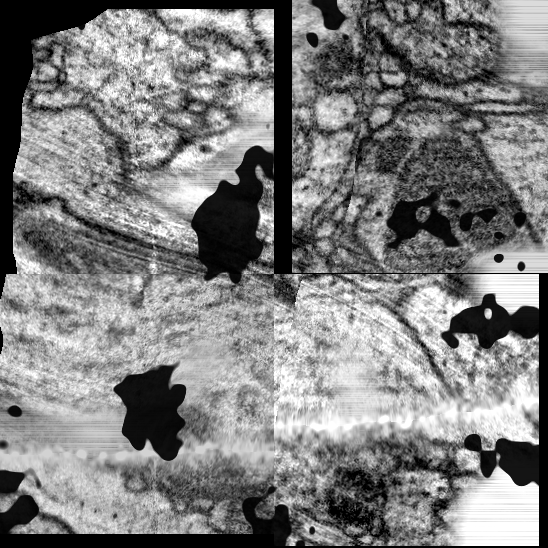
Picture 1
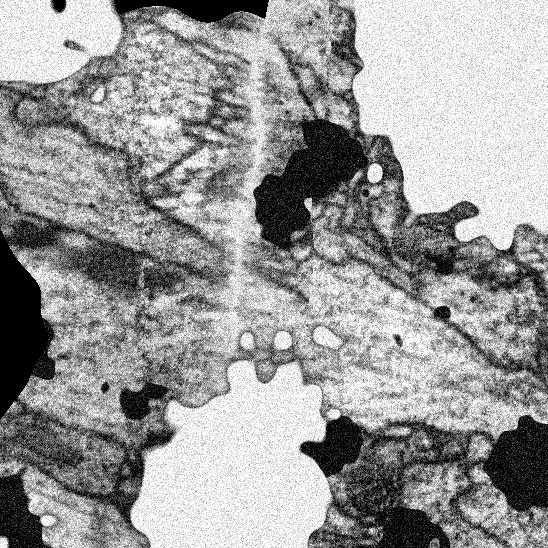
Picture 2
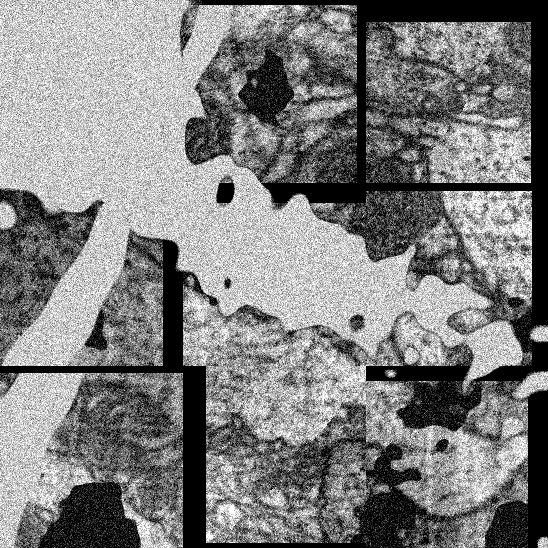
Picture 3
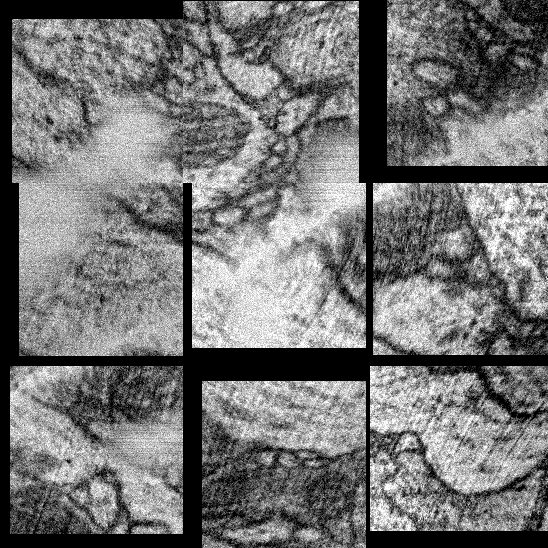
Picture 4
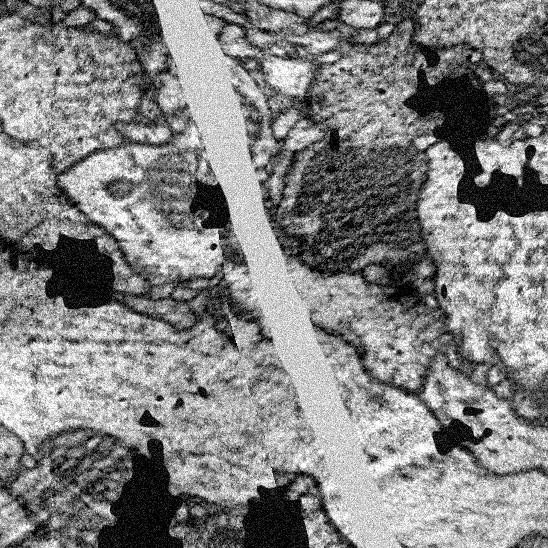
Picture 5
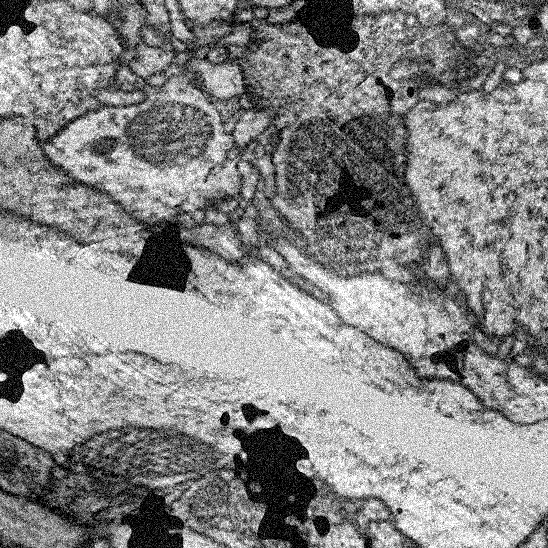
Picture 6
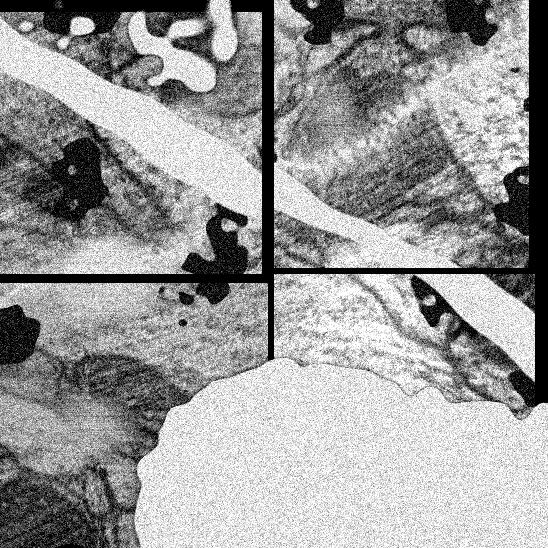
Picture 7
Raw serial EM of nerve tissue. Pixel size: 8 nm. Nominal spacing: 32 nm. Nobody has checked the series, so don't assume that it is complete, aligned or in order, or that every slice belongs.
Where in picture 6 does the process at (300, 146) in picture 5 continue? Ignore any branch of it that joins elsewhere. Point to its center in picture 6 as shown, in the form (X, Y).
(253, 123)

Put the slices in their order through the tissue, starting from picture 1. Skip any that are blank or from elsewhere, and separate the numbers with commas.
1, 3, 2, 7, 4, 6, 5

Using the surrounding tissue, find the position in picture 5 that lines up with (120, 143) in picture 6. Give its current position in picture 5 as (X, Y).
(138, 189)

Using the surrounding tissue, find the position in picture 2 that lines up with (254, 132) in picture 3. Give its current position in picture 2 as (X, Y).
(340, 116)

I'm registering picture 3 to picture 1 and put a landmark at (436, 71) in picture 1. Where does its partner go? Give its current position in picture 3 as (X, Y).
(381, 99)

